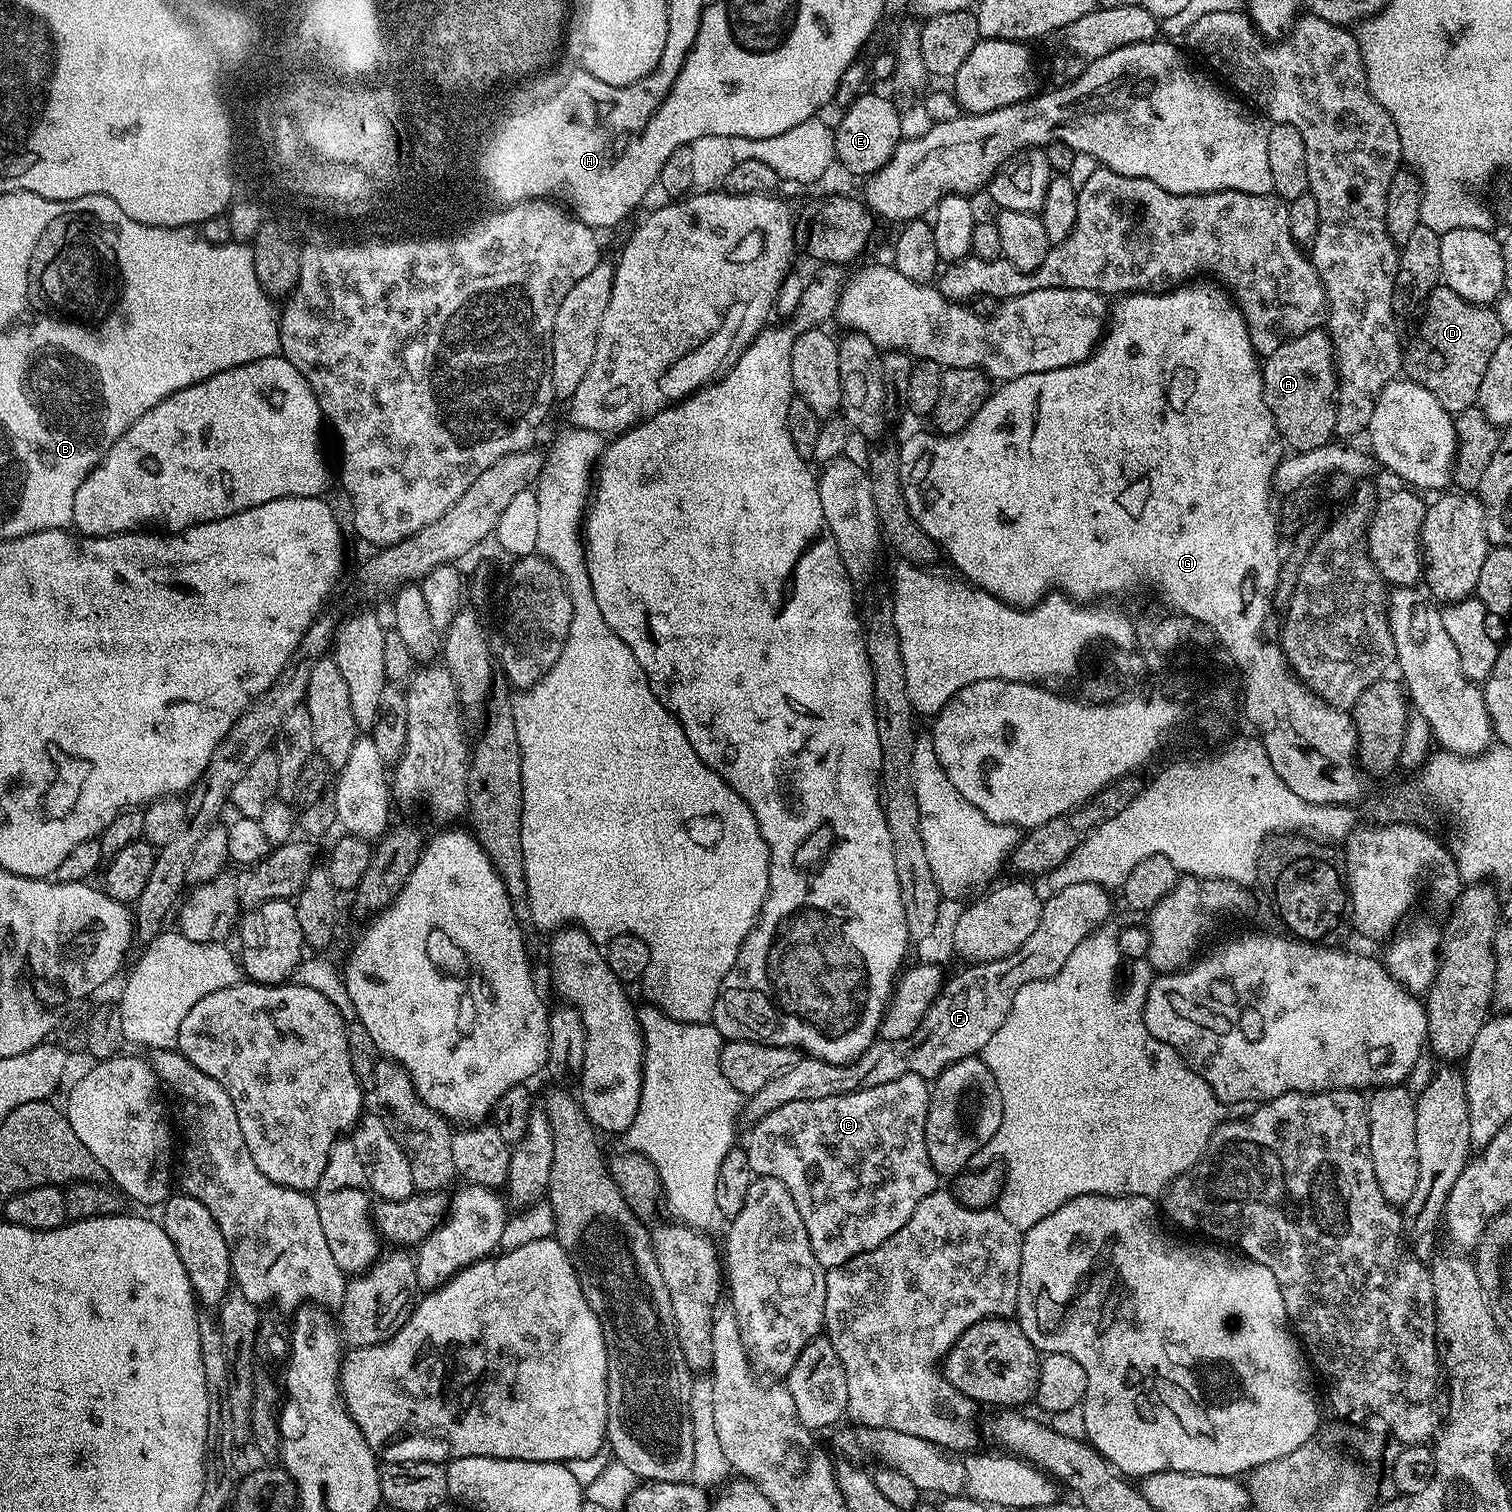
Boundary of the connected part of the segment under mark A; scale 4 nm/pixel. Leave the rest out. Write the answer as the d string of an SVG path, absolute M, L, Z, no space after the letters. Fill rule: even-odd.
M1327 331L1307 332L1280 344L1263 361L1264 401L1280 431L1280 439L1296 452L1314 450L1336 436L1336 370Z

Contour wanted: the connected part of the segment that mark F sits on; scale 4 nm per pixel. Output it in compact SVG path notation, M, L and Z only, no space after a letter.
M1078 882L1065 888L1057 888L1051 893L1052 897L1044 900L1044 909L1038 918L1038 926L1034 926L1034 934L1018 946L1010 954L1006 954L997 960L988 960L985 964L972 964L964 966L964 969L956 977L945 983L941 993L931 1006L926 1010L920 1024L906 1038L897 1040L881 1040L876 1038L871 1046L862 1055L849 1061L848 1064L835 1064L819 1060L817 1056L805 1055L794 1066L782 1070L778 1075L770 1078L760 1090L747 1097L742 1108L742 1120L745 1125L751 1126L766 1114L778 1110L778 1106L786 1106L786 1102L814 1102L814 1098L834 1098L842 1094L857 1092L870 1086L882 1086L882 1082L894 1082L894 1078L902 1078L902 1074L918 1074L925 1078L935 1078L940 1075L943 1068L949 1068L954 1062L968 1060L975 1054L983 1053L986 1042L990 1040L1006 1022L1010 1014L1012 1000L1018 994L1018 990L1035 980L1048 980L1062 968L1066 958L1074 952L1074 946L1081 944L1091 932L1096 931L1105 923L1104 920L1111 910L1112 904L1108 901L1109 889L1101 884L1090 882Z

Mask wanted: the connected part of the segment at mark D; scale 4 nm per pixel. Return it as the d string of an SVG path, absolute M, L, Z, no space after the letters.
M1437 286L1423 305L1424 317L1420 320L1420 329L1412 341L1407 341L1402 352L1402 368L1407 379L1425 387L1451 414L1473 407L1478 398L1478 386L1482 386L1482 374L1486 374L1486 366L1493 356L1498 342L1502 342L1506 325L1500 321L1495 307L1487 304L1475 304L1450 290L1447 286Z

